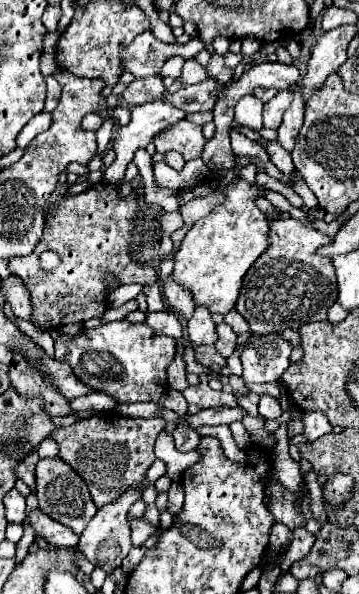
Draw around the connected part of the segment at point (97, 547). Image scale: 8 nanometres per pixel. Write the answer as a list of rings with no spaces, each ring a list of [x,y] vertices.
[[[154,460],[154,464],[148,468],[148,472],[146,472],[146,476],[144,476],[144,484],[138,484],[136,488],[128,488],[128,492],[124,492],[124,494],[122,494],[120,498],[116,498],[112,504],[106,504],[106,508],[100,508],[100,510],[96,512],[96,516],[88,522],[88,526],[86,526],[86,530],[82,532],[80,542],[78,542],[78,548],[84,552],[86,560],[90,560],[94,566],[102,566],[106,574],[108,574],[110,570],[114,570],[116,566],[122,564],[122,560],[126,558],[128,550],[132,548],[132,542],[130,542],[130,526],[128,526],[128,522],[126,522],[126,512],[128,512],[128,508],[130,508],[136,500],[140,500],[144,486],[154,484],[154,482],[156,482],[160,476],[164,476],[164,474],[166,474],[166,464],[164,464],[162,460]]]

